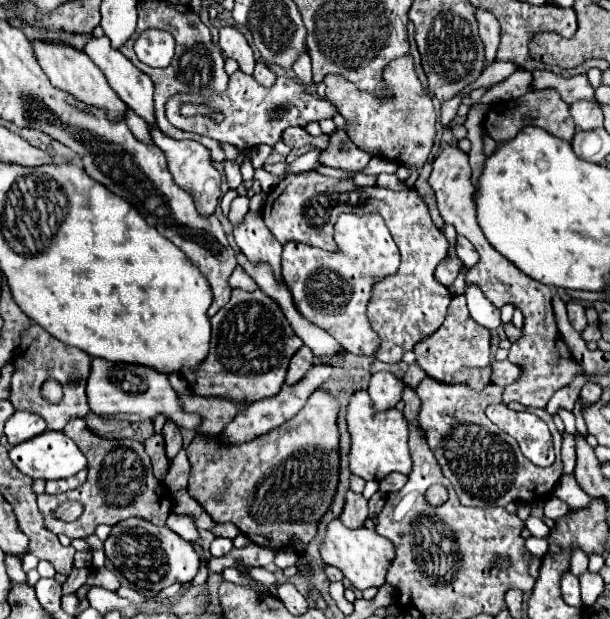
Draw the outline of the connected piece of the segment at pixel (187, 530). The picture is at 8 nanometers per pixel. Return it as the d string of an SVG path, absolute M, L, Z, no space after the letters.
M170 515L170 517L166 519L166 527L172 529L174 533L178 533L180 537L184 537L186 541L196 541L196 539L198 539L198 531L196 531L196 527L192 525L192 521L188 521L188 517Z

